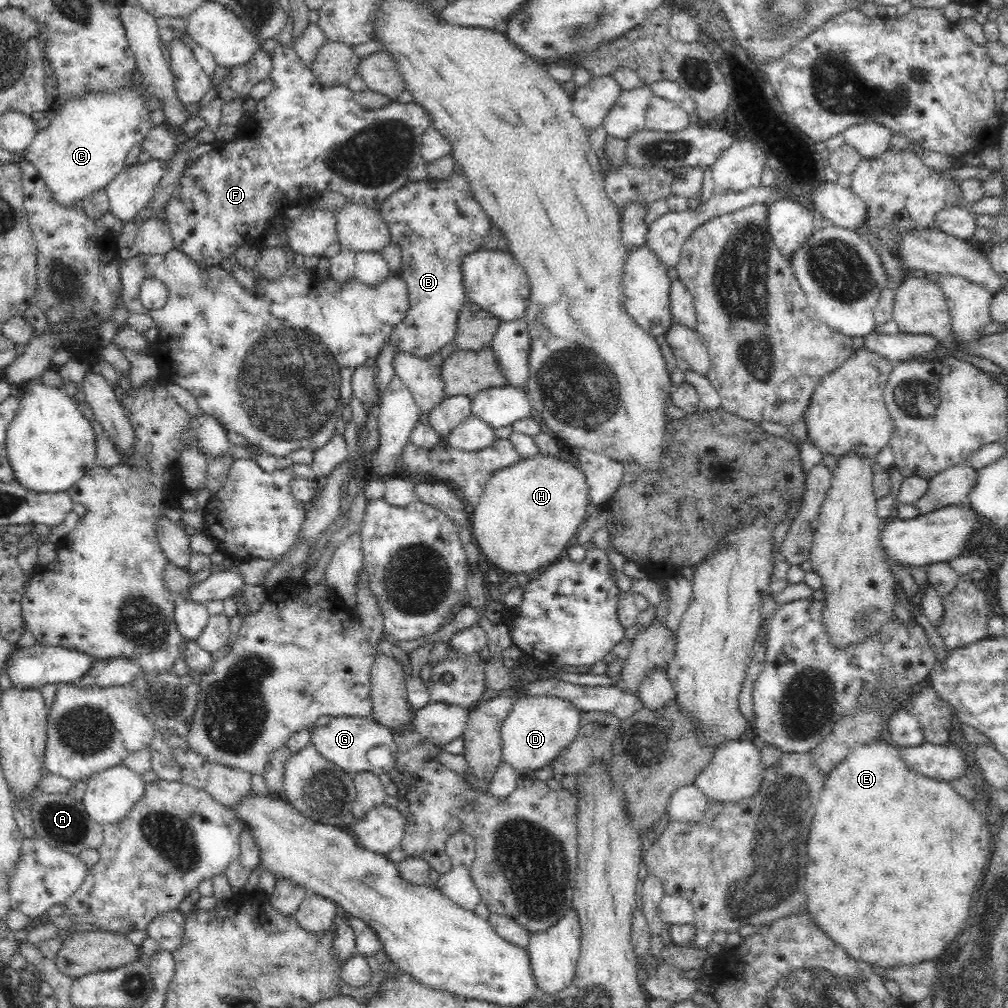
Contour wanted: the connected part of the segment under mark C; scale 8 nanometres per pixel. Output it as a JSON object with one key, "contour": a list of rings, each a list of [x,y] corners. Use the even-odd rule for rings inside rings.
{"contour":[[[134,84],[112,93],[87,93],[82,98],[72,98],[73,100],[48,112],[50,126],[37,130],[23,156],[36,166],[40,179],[44,181],[58,206],[70,206],[105,189],[126,166],[125,160],[132,146],[142,142],[154,128],[151,122],[152,112],[145,105],[148,95],[146,88]]]}

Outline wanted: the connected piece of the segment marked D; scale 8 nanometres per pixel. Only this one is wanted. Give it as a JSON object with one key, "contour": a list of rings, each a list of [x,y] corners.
{"contour":[[[522,695],[513,702],[510,714],[504,719],[501,726],[502,760],[512,767],[512,770],[522,776],[531,774],[548,766],[561,750],[564,750],[577,736],[580,730],[581,712],[569,700],[552,696]]]}

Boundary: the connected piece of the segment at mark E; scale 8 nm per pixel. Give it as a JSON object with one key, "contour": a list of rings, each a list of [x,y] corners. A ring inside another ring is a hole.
{"contour":[[[887,738],[878,742],[857,745],[840,764],[837,764],[827,774],[824,788],[820,792],[820,803],[816,806],[816,814],[814,814],[814,822],[812,822],[810,838],[808,838],[808,872],[806,872],[805,880],[806,910],[812,915],[816,924],[837,945],[840,945],[850,958],[867,962],[871,967],[896,968],[935,960],[957,943],[956,938],[958,941],[963,938],[964,934],[960,932],[970,914],[970,904],[972,904],[972,894],[976,892],[976,884],[985,872],[992,831],[993,829],[976,812],[972,803],[959,796],[948,781],[937,781],[910,770],[903,758],[899,757],[897,747],[892,745]]]}

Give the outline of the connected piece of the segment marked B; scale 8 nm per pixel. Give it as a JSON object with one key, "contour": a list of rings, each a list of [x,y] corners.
{"contour":[[[453,172],[445,180],[428,178],[421,182],[408,182],[405,187],[388,196],[379,211],[388,227],[391,242],[400,247],[401,263],[397,272],[406,281],[410,301],[407,318],[391,332],[390,344],[398,351],[427,359],[449,342],[454,343],[458,315],[467,301],[462,260],[466,254],[482,248],[482,237],[488,234],[493,222],[473,197],[461,172]]]}

